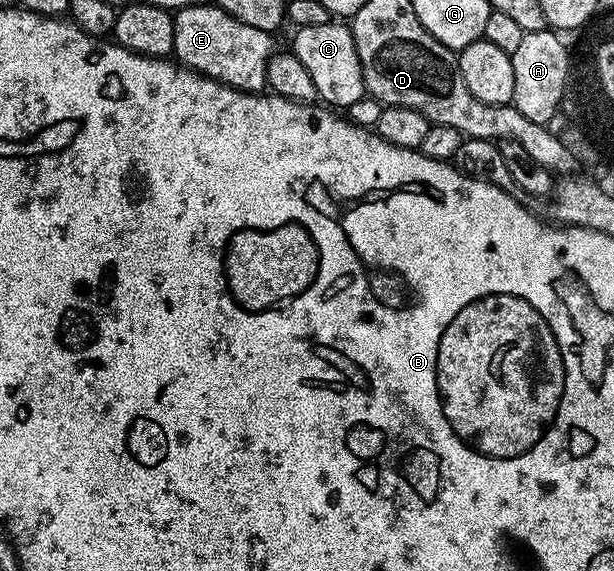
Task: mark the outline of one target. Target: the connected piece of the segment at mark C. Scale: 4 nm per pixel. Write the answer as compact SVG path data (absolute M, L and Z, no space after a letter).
M339 20L317 24L314 28L298 28L294 31L290 49L301 60L302 66L309 71L313 85L317 87L319 98L328 107L346 108L365 97L367 89L363 83L363 73L359 57L355 51L355 41L350 25Z

